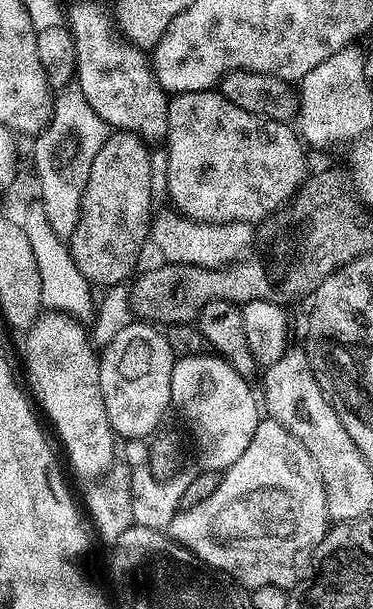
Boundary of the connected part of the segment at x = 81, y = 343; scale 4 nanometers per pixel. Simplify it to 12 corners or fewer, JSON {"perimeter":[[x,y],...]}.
{"perimeter":[[50,310],[25,333],[26,386],[83,479],[117,436],[88,328]]}

